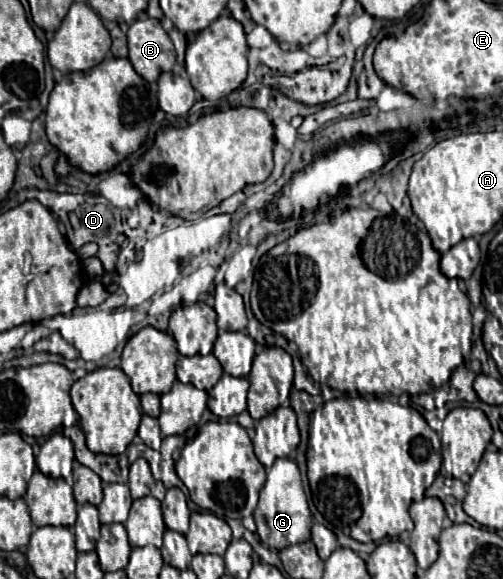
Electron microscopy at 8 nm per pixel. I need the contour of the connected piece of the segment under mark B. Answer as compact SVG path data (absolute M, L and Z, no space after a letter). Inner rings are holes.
M137 19L129 31L129 61L145 81L157 81L159 73L173 69L175 47L157 19Z

